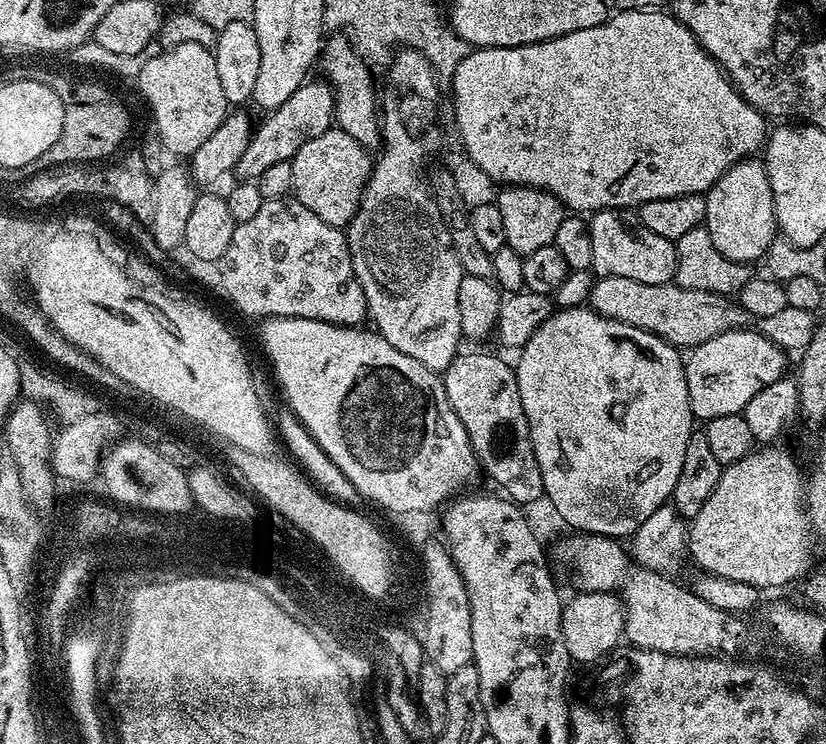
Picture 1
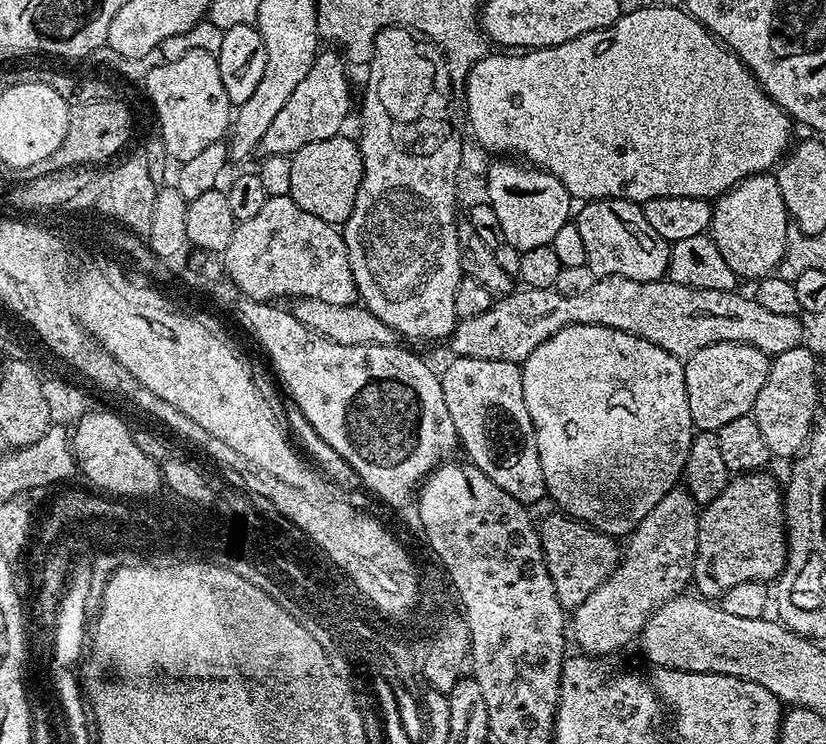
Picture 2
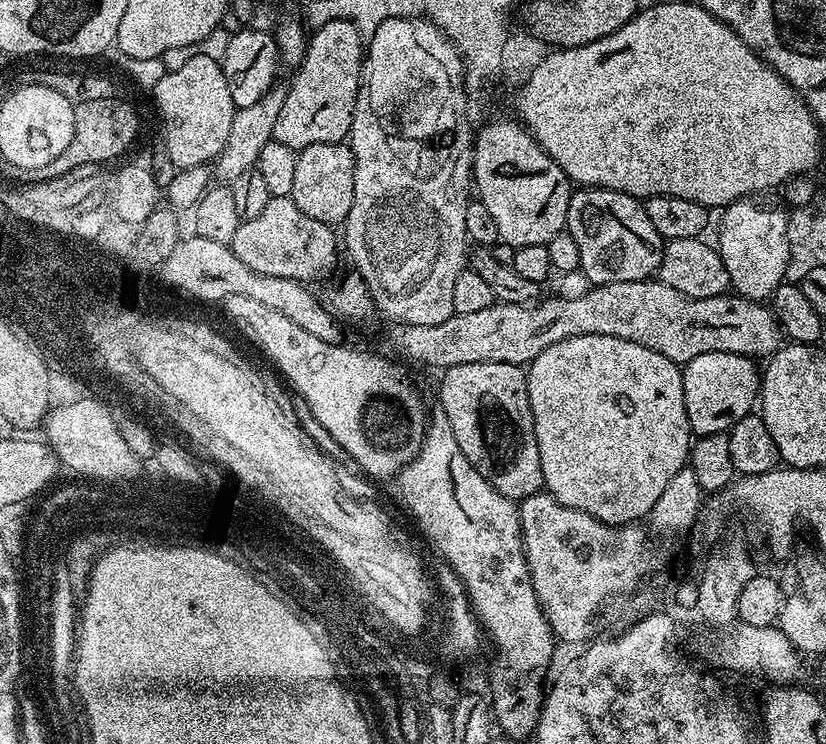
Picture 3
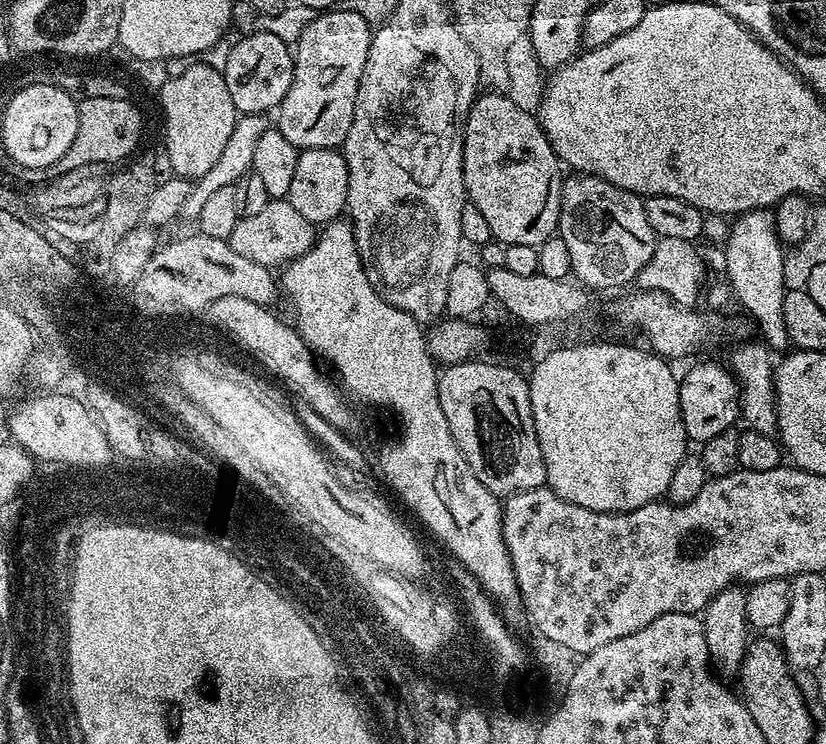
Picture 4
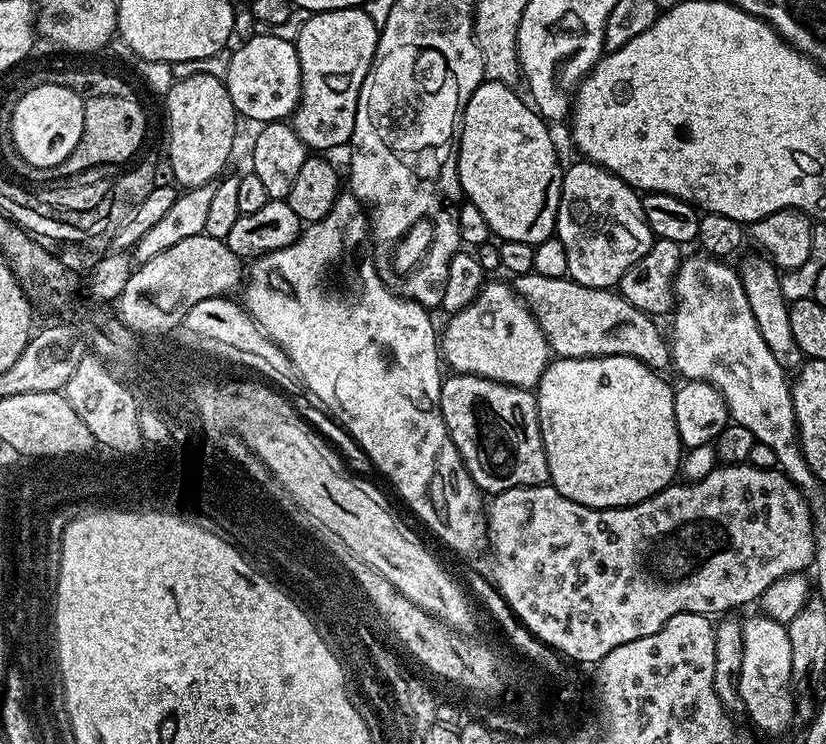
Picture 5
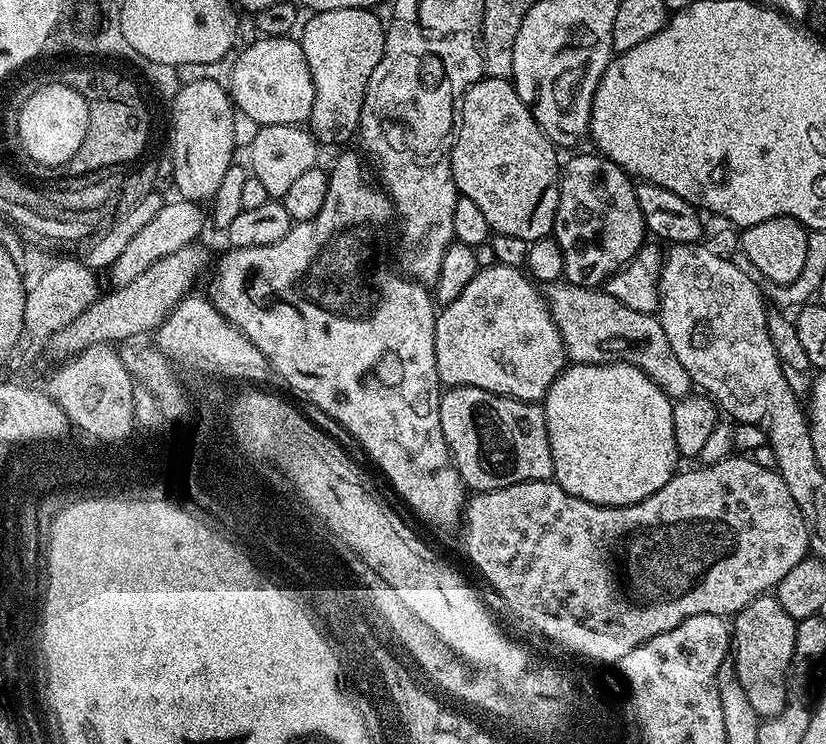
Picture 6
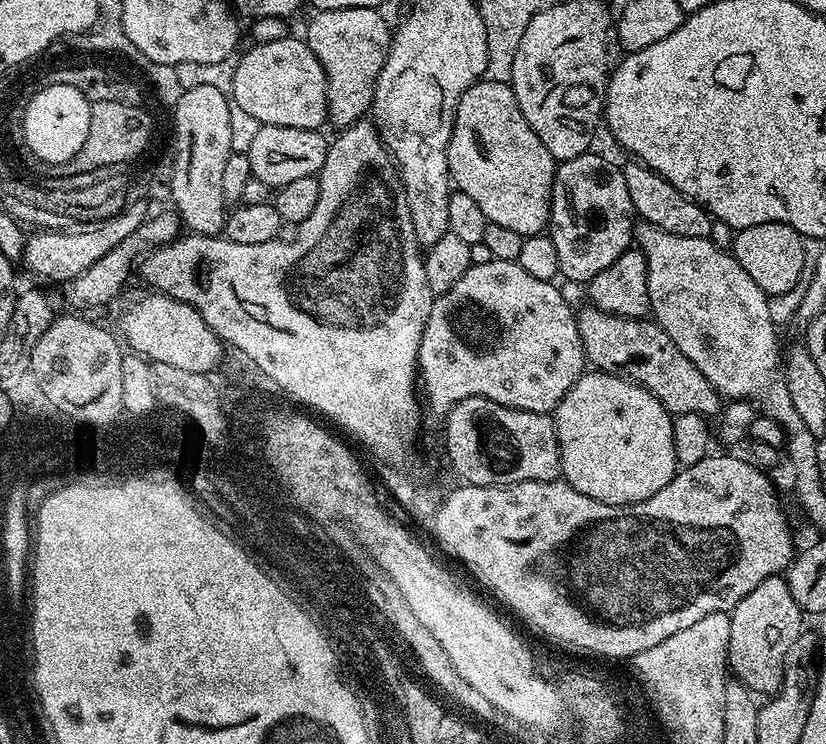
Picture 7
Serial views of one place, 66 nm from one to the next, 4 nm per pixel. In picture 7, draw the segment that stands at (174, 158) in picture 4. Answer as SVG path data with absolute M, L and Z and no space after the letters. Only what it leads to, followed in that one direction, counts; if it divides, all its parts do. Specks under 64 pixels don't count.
M212 85L185 88L174 103L180 149L179 159L175 163L175 189L170 200L172 204L176 203L174 208L183 227L198 236L218 236L224 231L226 201L222 194L222 174L226 158L233 153L230 146L232 108L225 92Z

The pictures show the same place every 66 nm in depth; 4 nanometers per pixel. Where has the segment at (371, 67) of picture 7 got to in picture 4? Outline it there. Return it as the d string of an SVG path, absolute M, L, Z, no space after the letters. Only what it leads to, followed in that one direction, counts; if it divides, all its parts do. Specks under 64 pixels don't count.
M337 6L331 10L321 11L304 29L300 32L300 37L297 38L296 44L294 40L294 59L292 62L292 81L290 82L290 90L286 90L286 98L282 98L278 115L280 117L274 120L274 126L283 134L294 147L301 150L306 148L334 148L339 149L343 145L346 134L350 134L350 122L354 122L354 102L358 98L358 86L362 82L362 70L366 70L366 58L370 54L370 42L374 31L370 21L362 15L362 13L353 10L351 7L343 8Z

